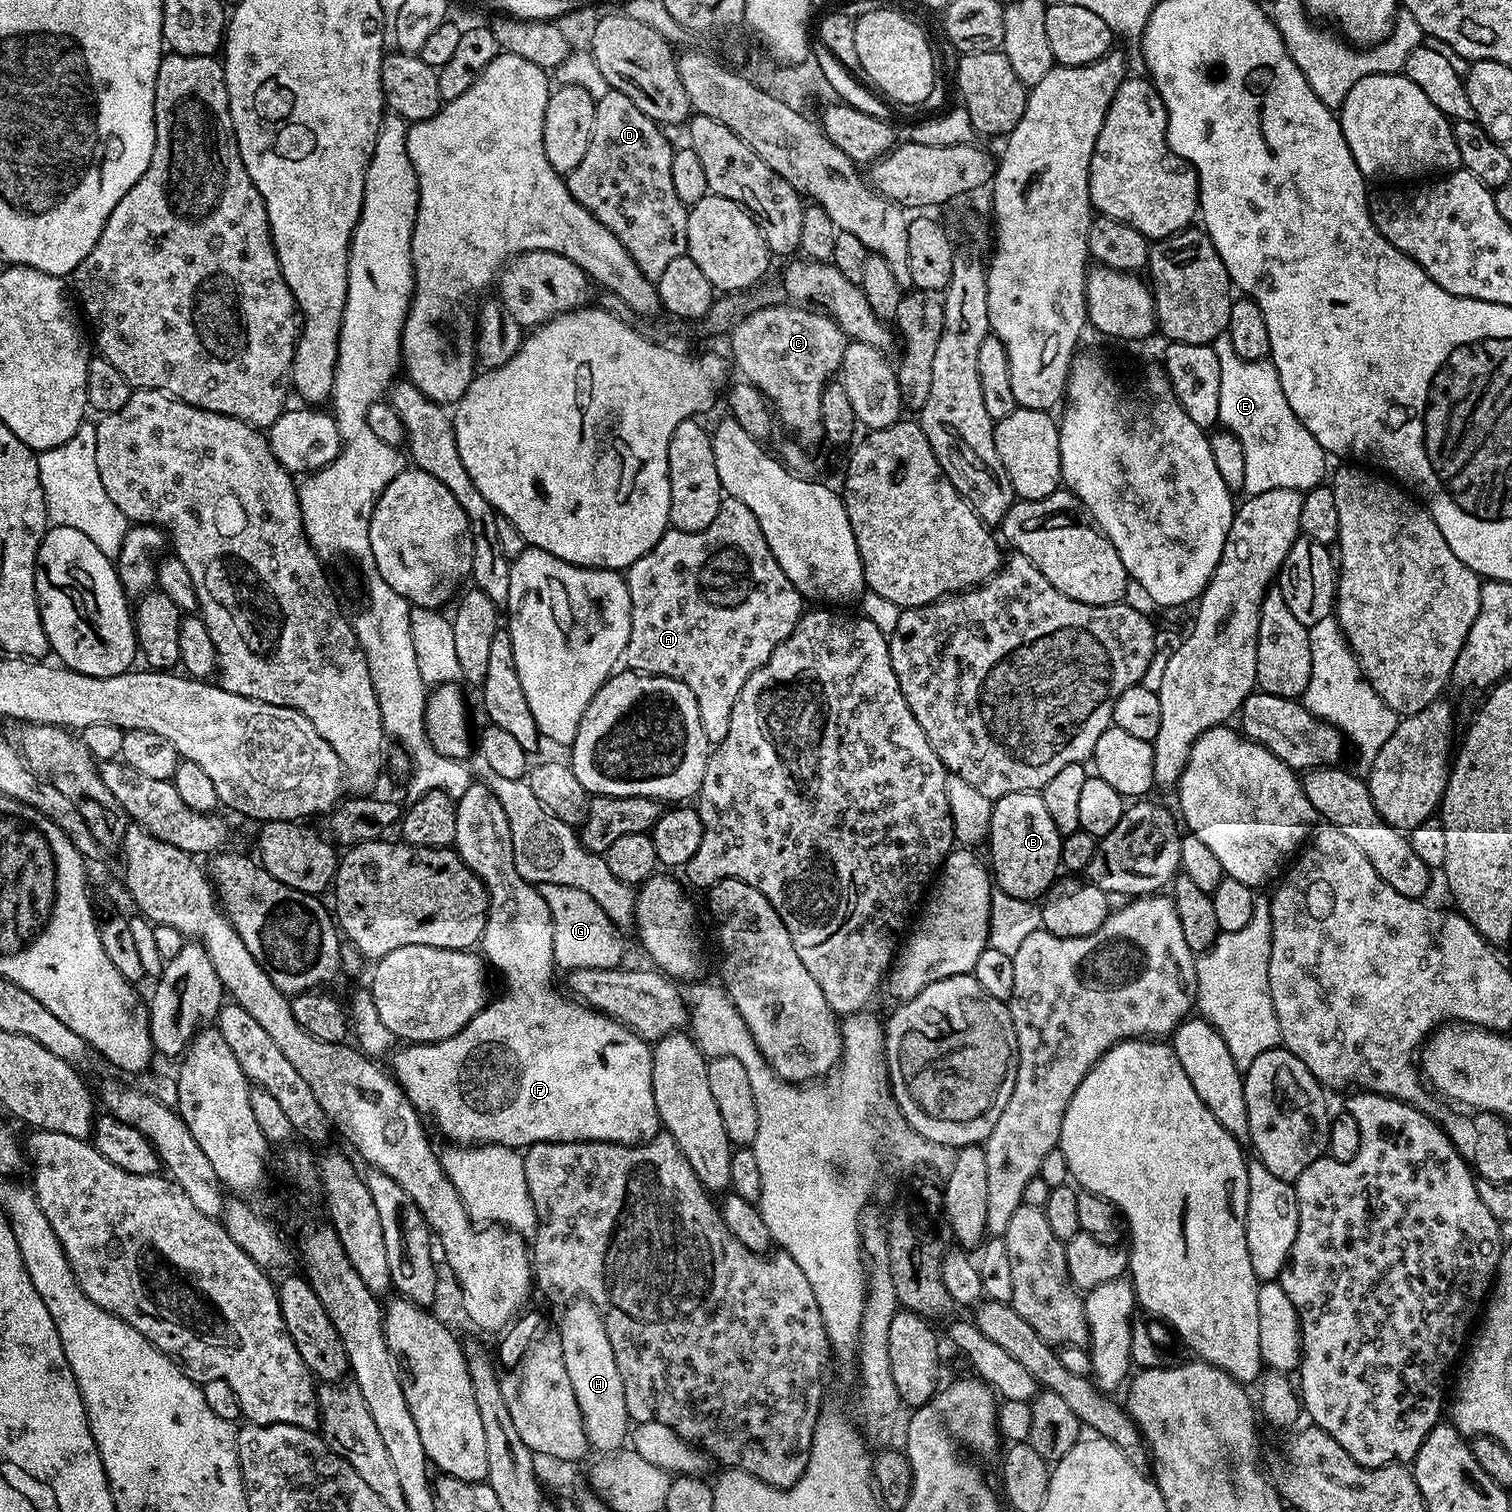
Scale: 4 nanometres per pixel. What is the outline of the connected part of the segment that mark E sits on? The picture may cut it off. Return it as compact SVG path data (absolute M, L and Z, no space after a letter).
M1225 334L1214 342L1218 354L1218 370L1222 378L1222 386L1218 390L1219 423L1227 431L1238 438L1242 444L1242 454L1246 454L1246 478L1243 491L1248 496L1266 494L1266 490L1294 490L1301 494L1309 488L1317 487L1324 476L1324 447L1302 426L1298 414L1290 410L1290 402L1286 402L1286 394L1282 394L1282 382L1278 378L1278 370L1272 365L1271 359L1247 360L1234 354L1234 346Z

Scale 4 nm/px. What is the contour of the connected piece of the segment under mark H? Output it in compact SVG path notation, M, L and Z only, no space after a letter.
M577 1298L563 1305L560 1316L558 1335L562 1346L562 1362L566 1362L566 1376L570 1378L570 1386L582 1410L582 1422L588 1435L589 1445L600 1454L611 1454L625 1447L630 1436L630 1421L626 1410L626 1386L622 1382L622 1373L618 1370L618 1361L614 1359L614 1350L610 1346L610 1334L606 1334L606 1326L602 1314L592 1303Z

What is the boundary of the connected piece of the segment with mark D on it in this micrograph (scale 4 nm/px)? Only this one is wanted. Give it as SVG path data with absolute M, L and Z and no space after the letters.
M609 90L596 102L594 130L590 134L590 146L586 146L586 158L582 158L582 162L578 162L578 166L574 166L574 170L566 176L573 198L590 210L590 214L594 214L594 218L598 218L598 222L602 222L602 226L606 226L606 230L622 242L622 246L626 246L638 270L653 281L666 271L666 266L670 266L674 258L688 251L689 205L684 204L674 191L674 177L670 175L674 144L664 137L664 132L665 129L642 114L642 110L638 110L626 94Z

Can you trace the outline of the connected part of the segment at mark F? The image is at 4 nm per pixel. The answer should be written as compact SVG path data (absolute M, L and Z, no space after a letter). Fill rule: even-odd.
M473 782L462 794L462 798L456 801L456 829L454 830L454 845L456 853L466 862L471 872L476 872L478 878L486 886L488 891L488 917L486 918L486 930L482 934L478 945L484 960L497 968L504 975L504 984L508 989L501 1000L494 999L484 1005L484 1008L474 1018L467 1022L462 1030L458 1030L456 1036L446 1038L444 1041L434 1041L432 1044L405 1043L397 1047L391 1053L391 1075L397 1084L410 1098L410 1102L416 1107L425 1121L436 1123L436 1128L442 1135L456 1146L475 1146L478 1144L501 1144L507 1148L526 1150L532 1144L542 1142L586 1142L597 1140L598 1142L610 1142L611 1144L626 1144L635 1146L643 1144L654 1134L654 1109L651 1088L652 1048L649 1041L644 1040L636 1032L621 1024L614 1017L604 1012L596 1011L571 995L562 993L556 989L555 976L558 975L556 959L554 958L554 926L550 918L550 906L546 902L543 891L537 885L530 883L514 866L514 841L510 838L510 822L506 819L506 810L502 810L502 802L494 798L494 794L484 784Z

